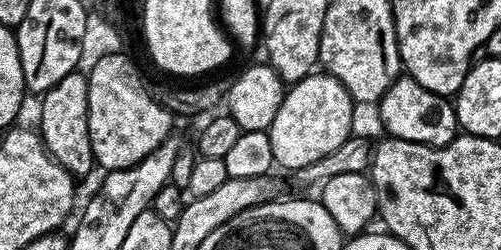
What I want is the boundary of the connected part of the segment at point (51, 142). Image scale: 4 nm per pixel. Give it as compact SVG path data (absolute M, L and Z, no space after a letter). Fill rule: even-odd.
M80 71L65 75L61 83L57 83L42 94L43 106L39 109L38 132L43 138L43 144L51 153L56 163L65 167L76 179L87 177L91 169L96 168L93 155L93 143L89 143L89 87L87 74Z

